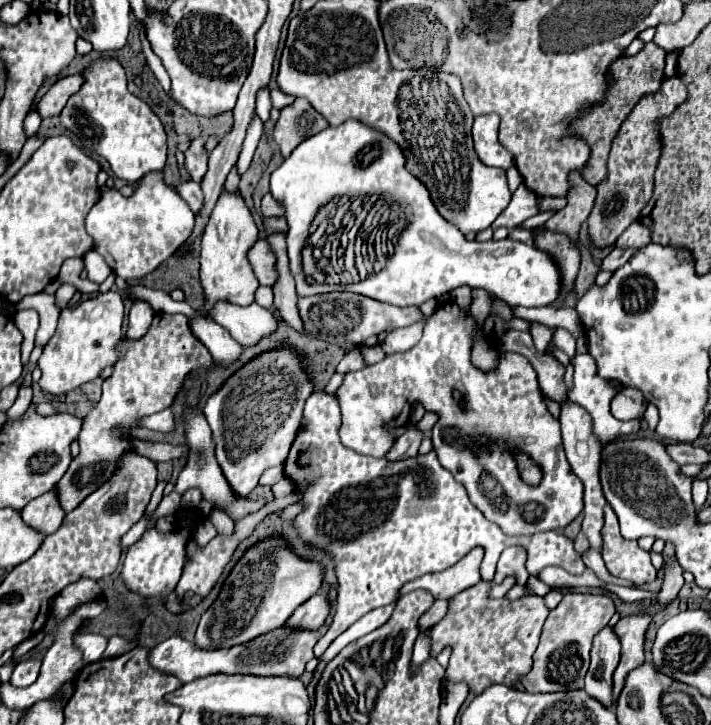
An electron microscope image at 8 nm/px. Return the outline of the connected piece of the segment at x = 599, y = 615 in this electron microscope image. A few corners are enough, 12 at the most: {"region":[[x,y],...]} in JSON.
{"region":[[564,594],[544,622],[526,692],[584,688],[606,594]]}

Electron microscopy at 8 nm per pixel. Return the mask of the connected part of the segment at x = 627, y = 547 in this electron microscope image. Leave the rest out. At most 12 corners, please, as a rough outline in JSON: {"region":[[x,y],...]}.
{"region":[[604,508],[602,558],[614,576],[643,585],[657,578],[650,554],[620,534]]}

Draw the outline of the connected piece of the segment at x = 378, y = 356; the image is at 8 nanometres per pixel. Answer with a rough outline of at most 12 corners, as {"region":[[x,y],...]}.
{"region":[[362,346],[366,364],[376,364],[386,358],[380,346]]}

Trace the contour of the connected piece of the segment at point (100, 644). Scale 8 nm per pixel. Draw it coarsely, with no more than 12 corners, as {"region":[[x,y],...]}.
{"region":[[74,634],[74,646],[84,664],[102,658],[106,638],[100,634]]}

